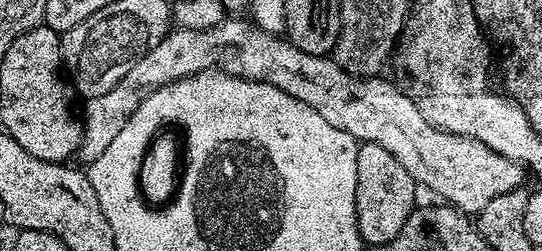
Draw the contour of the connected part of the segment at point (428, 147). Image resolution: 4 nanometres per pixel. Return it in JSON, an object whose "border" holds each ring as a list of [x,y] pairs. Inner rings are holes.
{"border":[[[234,17],[231,21],[222,21],[219,25],[210,25],[207,29],[178,29],[178,27],[171,28],[167,33],[164,40],[156,43],[156,47],[152,47],[140,59],[136,59],[136,63],[132,66],[132,71],[124,74],[124,79],[120,79],[120,83],[116,83],[116,87],[112,87],[112,91],[104,91],[104,95],[96,95],[89,98],[85,102],[86,113],[84,109],[84,124],[82,127],[82,146],[78,148],[76,154],[77,160],[82,160],[83,163],[89,163],[100,159],[100,155],[104,155],[105,149],[112,144],[112,139],[116,139],[116,135],[120,135],[124,123],[128,123],[128,119],[132,119],[132,115],[136,115],[136,107],[140,107],[140,103],[144,103],[144,99],[148,95],[152,95],[152,91],[156,91],[160,87],[164,87],[173,81],[179,81],[185,77],[191,77],[197,73],[204,73],[207,71],[217,71],[226,73],[229,77],[242,77],[245,81],[263,81],[272,87],[276,87],[280,91],[284,91],[288,95],[292,95],[296,99],[300,99],[300,103],[304,103],[308,107],[312,107],[312,111],[316,111],[316,115],[320,115],[328,123],[332,123],[332,127],[336,127],[340,131],[348,131],[348,135],[352,135],[360,143],[376,143],[380,147],[384,147],[384,151],[392,151],[392,156],[404,166],[404,171],[408,171],[408,175],[412,175],[415,186],[426,189],[431,189],[435,193],[435,198],[441,199],[445,204],[452,205],[454,208],[459,209],[460,212],[467,215],[477,215],[480,211],[484,211],[484,207],[488,207],[488,203],[492,203],[492,199],[497,199],[499,195],[508,195],[508,191],[513,189],[523,188],[522,176],[524,170],[522,166],[516,164],[512,159],[504,159],[504,155],[500,155],[496,151],[492,151],[488,147],[484,147],[484,143],[480,143],[471,137],[461,137],[460,135],[452,135],[448,131],[440,131],[436,127],[432,127],[432,123],[428,123],[428,119],[424,119],[424,115],[420,115],[420,107],[416,107],[416,103],[412,103],[412,99],[408,99],[408,95],[404,95],[404,91],[394,84],[393,80],[387,79],[382,75],[362,75],[358,76],[349,73],[348,70],[339,67],[337,61],[333,56],[327,55],[321,57],[320,55],[308,55],[308,51],[300,51],[300,47],[296,47],[285,36],[277,35],[275,33],[268,33],[264,31],[259,25],[254,24],[253,20],[245,19],[241,21],[240,18]]]}

